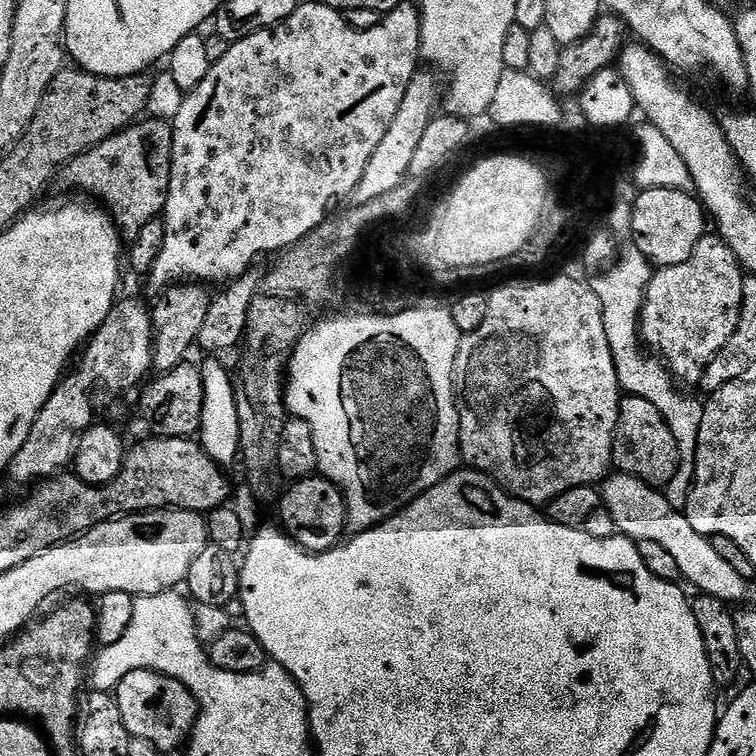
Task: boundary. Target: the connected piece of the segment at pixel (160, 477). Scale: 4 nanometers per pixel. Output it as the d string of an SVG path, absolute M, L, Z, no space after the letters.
M152 436L141 444L136 444L127 449L122 473L123 483L128 483L128 500L136 504L143 494L144 488L148 492L156 492L153 496L148 496L144 500L143 507L148 510L159 510L162 508L181 508L184 512L198 512L207 514L216 508L225 507L229 503L228 495L232 488L228 485L228 476L225 469L195 439L189 438L166 438L165 436Z

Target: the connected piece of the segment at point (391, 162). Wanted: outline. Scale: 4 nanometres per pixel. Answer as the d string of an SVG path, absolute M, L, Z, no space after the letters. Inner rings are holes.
M417 70L414 78L410 78L410 86L406 90L406 98L402 98L402 106L398 106L398 114L394 122L390 122L390 130L386 130L386 138L378 150L374 150L374 158L370 158L370 166L366 166L366 174L362 174L362 182L358 182L354 193L357 205L370 202L387 194L403 183L410 170L410 158L418 151L422 139L422 133L426 126L437 115L436 103L442 100L442 84L436 81L437 73L432 70ZM436 75L436 76L435 76Z

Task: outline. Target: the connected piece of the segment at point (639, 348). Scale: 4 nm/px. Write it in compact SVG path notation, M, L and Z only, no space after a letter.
M635 248L629 249L629 252L622 256L623 254L608 269L605 269L606 272L595 279L592 278L590 283L599 301L602 302L603 325L606 329L607 341L610 342L610 350L614 354L614 366L621 389L629 396L646 398L646 402L654 402L666 426L670 426L670 434L674 434L674 442L678 442L680 465L674 478L666 486L666 495L670 506L682 510L688 505L694 482L698 430L702 430L704 404L684 392L679 392L684 390L678 387L677 381L668 370L667 363L646 351L640 335L640 312L654 268Z

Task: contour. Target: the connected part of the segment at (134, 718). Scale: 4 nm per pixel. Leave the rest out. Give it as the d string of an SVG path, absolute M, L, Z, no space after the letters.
M148 668L134 670L122 678L114 695L129 737L152 744L157 753L172 752L191 737L198 719L198 705L192 691L181 680L151 672Z

